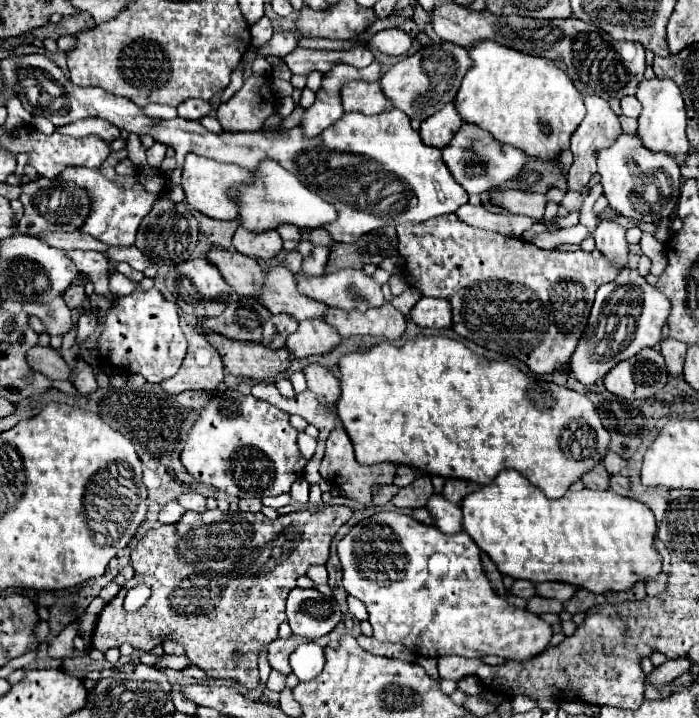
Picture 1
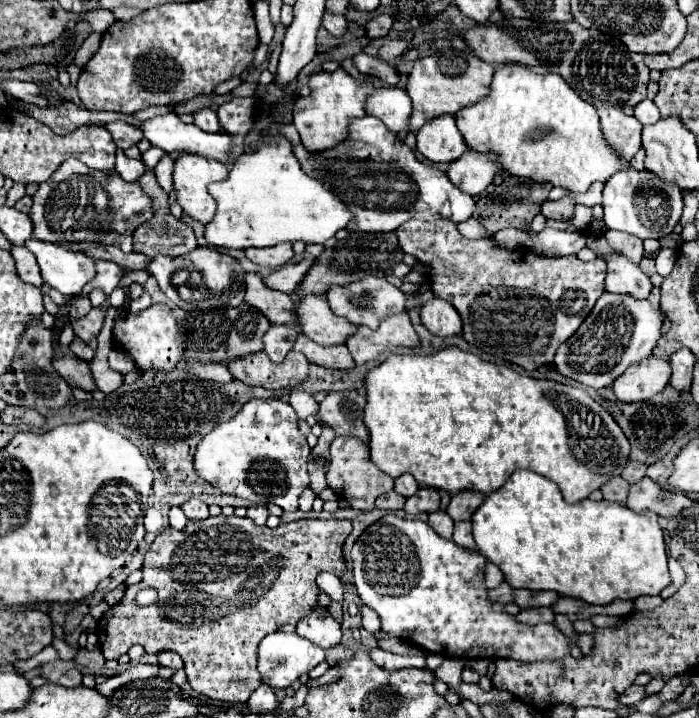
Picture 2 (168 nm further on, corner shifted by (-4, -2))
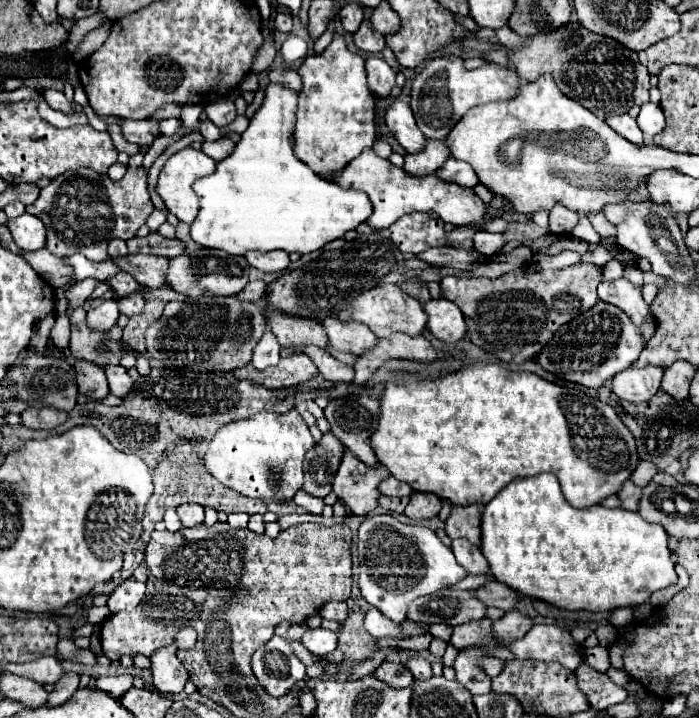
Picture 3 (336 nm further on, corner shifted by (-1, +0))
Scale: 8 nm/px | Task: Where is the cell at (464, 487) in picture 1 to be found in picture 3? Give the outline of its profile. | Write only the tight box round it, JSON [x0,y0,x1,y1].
[446,506,484,546]

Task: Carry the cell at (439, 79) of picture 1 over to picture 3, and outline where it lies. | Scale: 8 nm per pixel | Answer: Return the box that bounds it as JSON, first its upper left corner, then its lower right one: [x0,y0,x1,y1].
[412,56,522,140]

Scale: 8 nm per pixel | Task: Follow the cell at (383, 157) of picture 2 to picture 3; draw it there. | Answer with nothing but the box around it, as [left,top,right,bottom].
[334,148,488,230]

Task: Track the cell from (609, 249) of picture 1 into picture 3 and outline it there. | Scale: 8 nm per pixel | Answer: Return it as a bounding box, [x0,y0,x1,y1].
[598,278,652,326]

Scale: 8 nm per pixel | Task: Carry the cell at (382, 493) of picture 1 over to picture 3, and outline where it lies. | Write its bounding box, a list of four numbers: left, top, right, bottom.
[378,496,410,514]

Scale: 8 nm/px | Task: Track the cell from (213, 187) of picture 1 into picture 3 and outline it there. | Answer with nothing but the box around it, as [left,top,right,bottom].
[156,146,216,224]

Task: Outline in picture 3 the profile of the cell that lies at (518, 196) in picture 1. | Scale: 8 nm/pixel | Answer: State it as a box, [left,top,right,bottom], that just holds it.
[550,206,578,236]

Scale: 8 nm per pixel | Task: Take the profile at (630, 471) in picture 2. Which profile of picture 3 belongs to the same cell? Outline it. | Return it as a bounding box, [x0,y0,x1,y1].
[632,462,658,486]

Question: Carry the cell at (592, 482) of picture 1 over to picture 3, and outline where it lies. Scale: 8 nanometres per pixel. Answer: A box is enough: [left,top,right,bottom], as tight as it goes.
[618,482,642,512]

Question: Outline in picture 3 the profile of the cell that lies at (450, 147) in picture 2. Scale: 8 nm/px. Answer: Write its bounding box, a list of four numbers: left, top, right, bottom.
[404,140,448,176]

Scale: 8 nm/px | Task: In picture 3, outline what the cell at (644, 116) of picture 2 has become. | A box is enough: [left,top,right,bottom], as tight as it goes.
[636,102,666,138]

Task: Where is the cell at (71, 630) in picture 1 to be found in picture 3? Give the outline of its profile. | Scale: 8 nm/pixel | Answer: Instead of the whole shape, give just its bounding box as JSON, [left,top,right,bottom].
[87,606,110,624]

